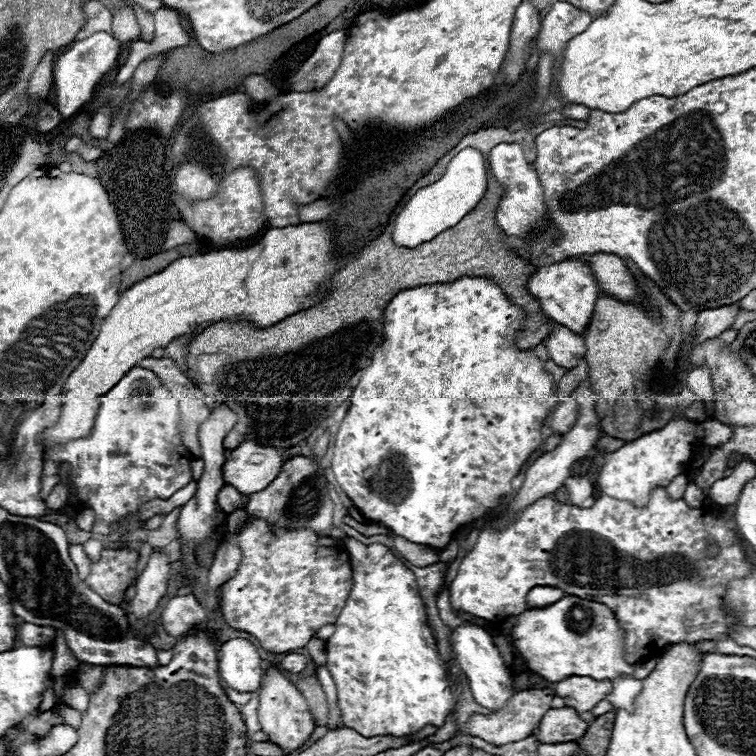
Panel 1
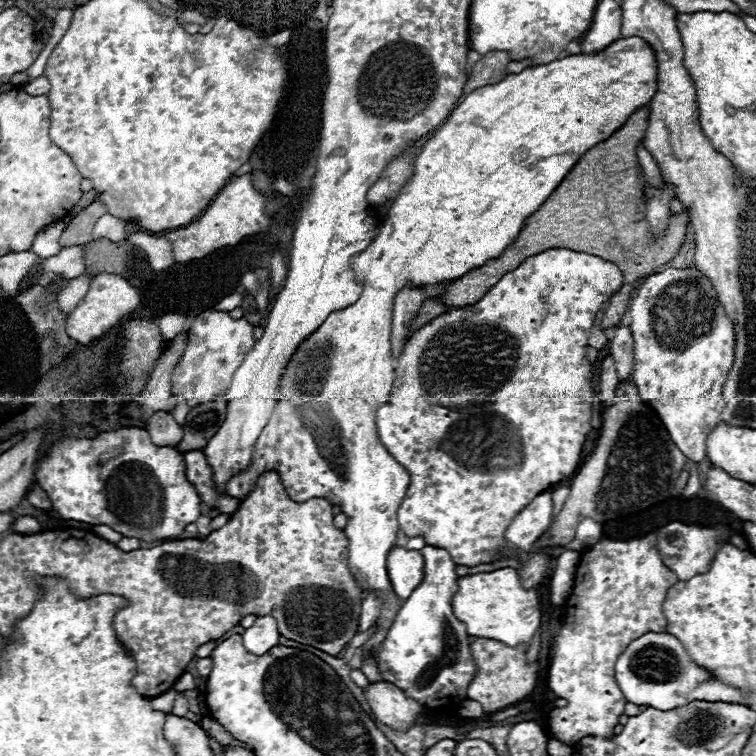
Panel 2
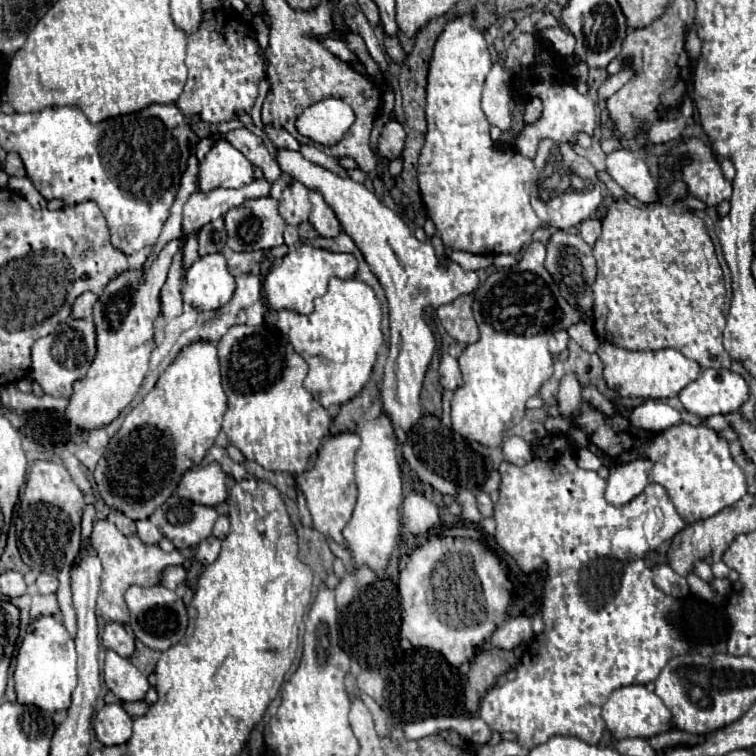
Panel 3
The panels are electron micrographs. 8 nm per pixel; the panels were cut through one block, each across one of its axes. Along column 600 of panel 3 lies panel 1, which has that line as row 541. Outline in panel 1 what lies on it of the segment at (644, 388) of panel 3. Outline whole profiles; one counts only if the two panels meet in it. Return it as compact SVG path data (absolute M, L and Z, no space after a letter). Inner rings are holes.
M348 536L344 544L350 554L354 584L334 624L334 634L326 640L326 668L338 688L338 706L344 714L344 724L366 738L378 734L414 734L426 724L440 728L446 714L458 708L460 684L448 680L448 668L440 658L428 626L426 606L418 594L412 570L408 570L384 544L362 544L352 536Z

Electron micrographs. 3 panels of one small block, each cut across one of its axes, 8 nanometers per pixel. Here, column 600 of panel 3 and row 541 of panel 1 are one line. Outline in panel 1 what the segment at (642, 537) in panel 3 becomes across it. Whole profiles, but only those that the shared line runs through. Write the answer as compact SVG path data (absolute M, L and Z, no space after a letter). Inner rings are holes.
M654 488L650 492L650 500L646 506L634 506L630 502L624 502L624 500L616 500L616 498L610 498L610 496L600 496L596 500L596 504L592 508L580 508L580 506L574 506L574 504L562 504L562 502L556 502L552 498L542 498L538 500L534 506L526 508L516 522L512 522L508 528L496 532L492 530L490 526L484 526L480 536L478 536L478 542L476 546L472 548L472 552L460 562L458 566L458 574L456 578L452 580L450 584L450 602L452 602L452 608L456 612L466 612L466 614L472 614L476 618L482 618L482 620L488 620L488 622L494 622L496 618L498 620L504 620L508 616L514 616L514 614L520 614L524 608L526 608L526 594L534 588L534 586L558 586L560 590L564 590L566 594L574 594L574 596L580 596L580 598L588 598L588 600L596 600L596 602L604 602L612 612L614 616L618 618L620 622L620 628L624 630L624 648L626 648L626 662L636 662L638 658L650 658L650 656L656 656L658 652L662 652L668 644L674 644L674 642L702 642L702 640L718 640L726 634L726 630L730 630L730 624L732 624L732 616L726 616L722 612L724 608L724 602L722 602L722 596L726 594L726 586L730 582L730 578L742 578L742 574L748 572L750 564L746 560L746 554L742 552L740 544L738 544L738 538L734 534L734 518L718 518L714 514L706 514L706 508L690 508L684 500L672 500L668 494L666 494L666 488ZM710 542L718 542L720 546L720 554L716 558L708 558L706 556L706 548Z

